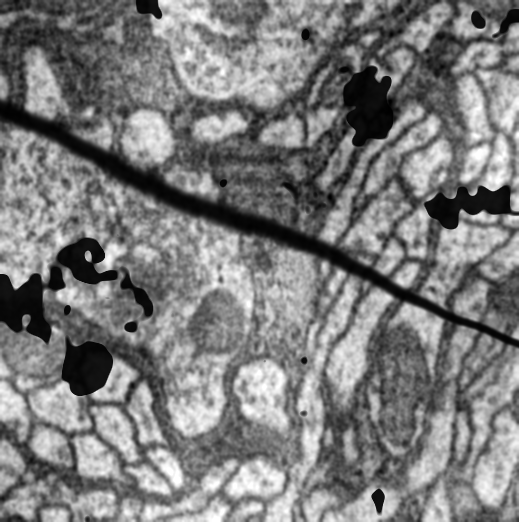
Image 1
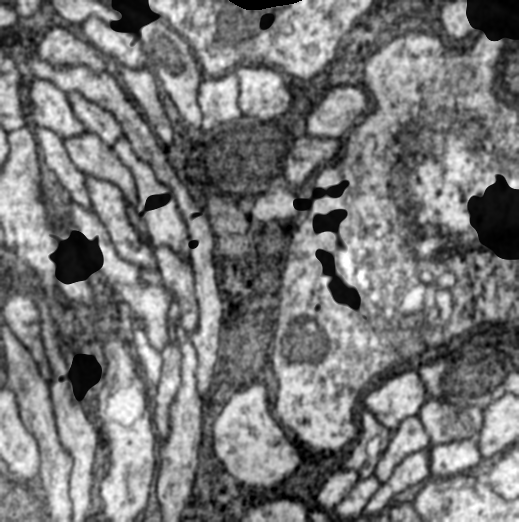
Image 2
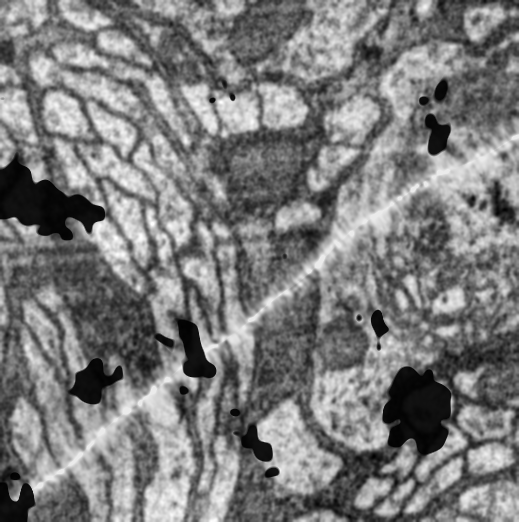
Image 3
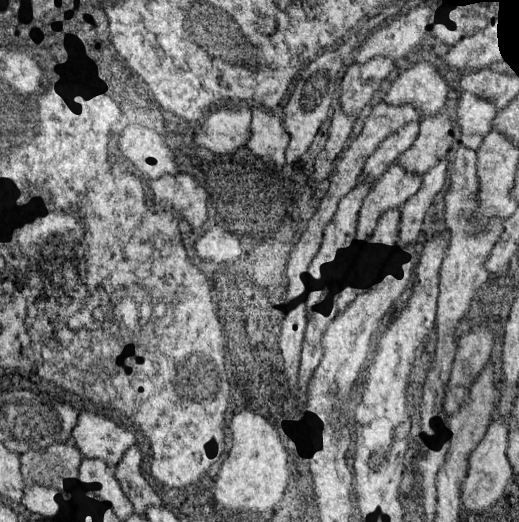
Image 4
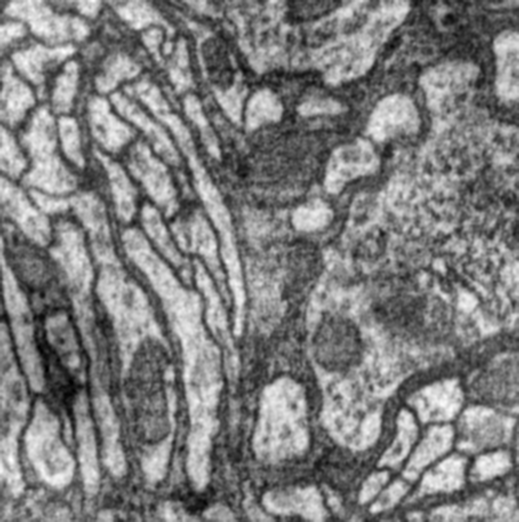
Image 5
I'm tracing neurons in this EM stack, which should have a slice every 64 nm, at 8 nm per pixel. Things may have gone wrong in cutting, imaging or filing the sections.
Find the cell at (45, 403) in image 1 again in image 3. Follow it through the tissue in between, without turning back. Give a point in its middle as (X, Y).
(483, 424)

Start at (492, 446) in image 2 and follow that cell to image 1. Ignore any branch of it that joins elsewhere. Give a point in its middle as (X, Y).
(0, 399)

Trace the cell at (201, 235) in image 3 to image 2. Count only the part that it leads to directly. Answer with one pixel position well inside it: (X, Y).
(179, 278)

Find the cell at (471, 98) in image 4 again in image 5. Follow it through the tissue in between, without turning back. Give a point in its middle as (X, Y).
(66, 87)

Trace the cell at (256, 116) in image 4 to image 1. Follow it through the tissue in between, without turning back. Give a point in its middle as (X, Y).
(288, 132)

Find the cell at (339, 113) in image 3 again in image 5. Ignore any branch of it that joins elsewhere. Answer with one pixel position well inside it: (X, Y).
(397, 115)

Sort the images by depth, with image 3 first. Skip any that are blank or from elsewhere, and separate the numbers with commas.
3, 2, 4, 5, 1

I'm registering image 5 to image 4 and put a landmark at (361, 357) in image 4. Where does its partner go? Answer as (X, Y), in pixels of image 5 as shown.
(170, 323)

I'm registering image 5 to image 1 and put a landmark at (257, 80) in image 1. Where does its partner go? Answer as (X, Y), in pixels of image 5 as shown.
(297, 67)

